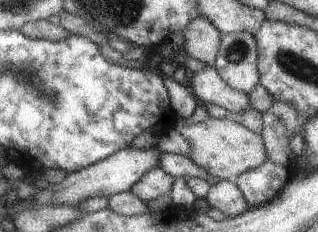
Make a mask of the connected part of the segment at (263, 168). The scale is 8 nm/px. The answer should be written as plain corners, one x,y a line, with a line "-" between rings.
270,160
241,173
235,181
250,206
269,202
287,183
288,171

